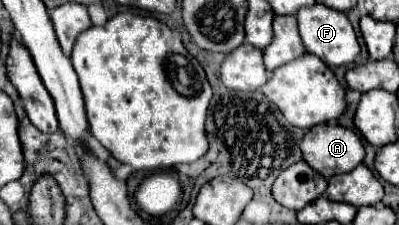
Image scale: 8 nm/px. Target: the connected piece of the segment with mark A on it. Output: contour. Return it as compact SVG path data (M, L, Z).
M337 122L313 126L303 136L301 152L305 162L325 178L351 172L365 158L365 148L359 136Z

